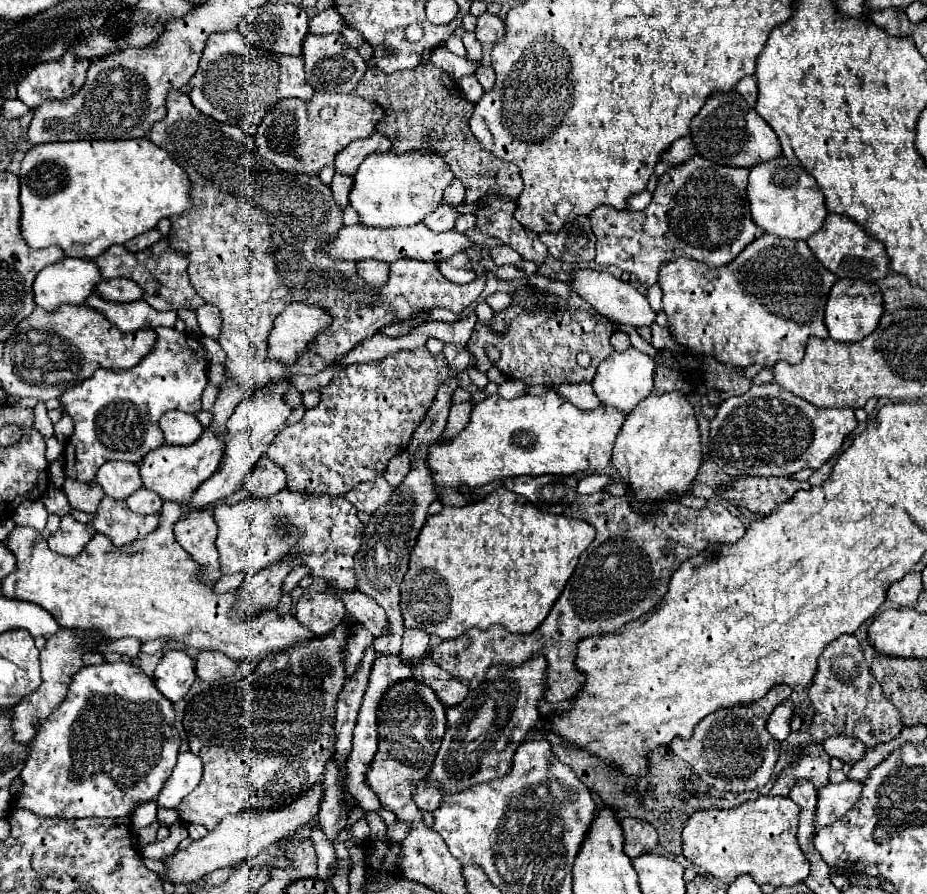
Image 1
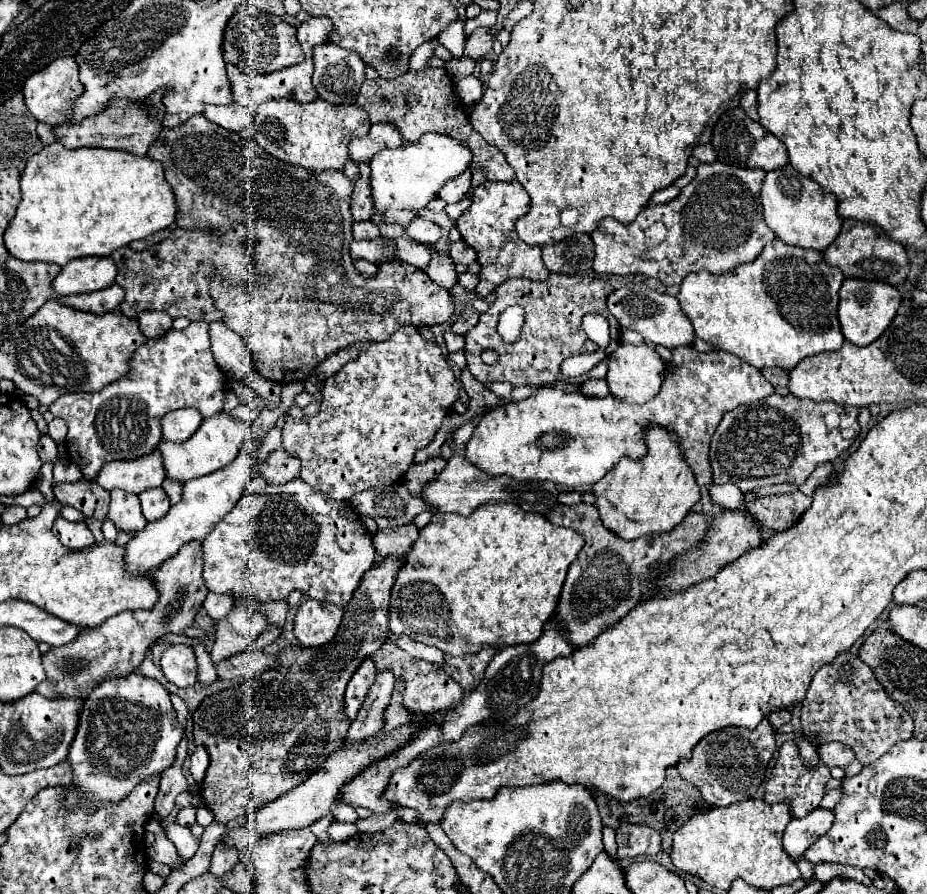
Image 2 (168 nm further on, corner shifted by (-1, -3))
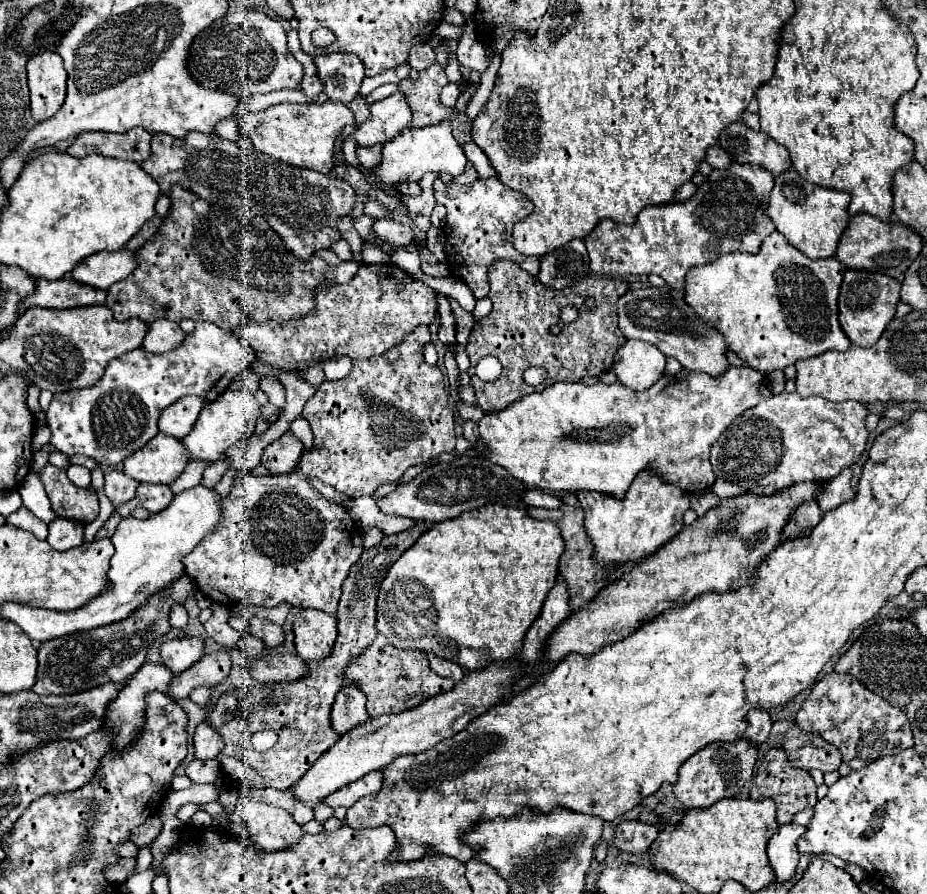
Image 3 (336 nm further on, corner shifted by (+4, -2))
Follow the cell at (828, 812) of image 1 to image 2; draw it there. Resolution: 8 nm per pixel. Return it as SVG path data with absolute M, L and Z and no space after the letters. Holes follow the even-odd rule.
M817 807L803 819L791 819L783 833L783 849L791 859L797 859L805 849L817 841L833 823L833 811Z

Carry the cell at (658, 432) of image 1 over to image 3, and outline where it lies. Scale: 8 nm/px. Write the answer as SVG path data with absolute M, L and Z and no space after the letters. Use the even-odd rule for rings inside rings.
M644 468L634 478L622 500L590 490L580 490L576 492L576 496L586 512L584 524L594 542L594 558L610 566L628 564L632 560L654 554L682 530L684 512L690 508L690 498L686 498L686 492L680 486L666 482L652 468Z

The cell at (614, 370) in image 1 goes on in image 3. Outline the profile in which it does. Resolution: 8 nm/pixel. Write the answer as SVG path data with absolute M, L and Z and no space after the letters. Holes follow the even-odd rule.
M626 340L626 344L614 356L612 372L626 388L648 390L664 374L664 364L666 356L652 344L642 340Z

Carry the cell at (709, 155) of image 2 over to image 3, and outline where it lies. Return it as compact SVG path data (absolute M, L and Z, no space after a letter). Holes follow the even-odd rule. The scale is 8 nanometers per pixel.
M712 146L706 150L706 162L714 168L728 168L730 166L730 158L726 158L724 150L718 146Z

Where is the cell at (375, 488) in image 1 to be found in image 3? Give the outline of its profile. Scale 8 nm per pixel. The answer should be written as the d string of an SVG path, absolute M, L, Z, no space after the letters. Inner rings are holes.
M365 528L361 532L361 536L364 538L364 548L372 548L384 538L384 532L380 528Z

